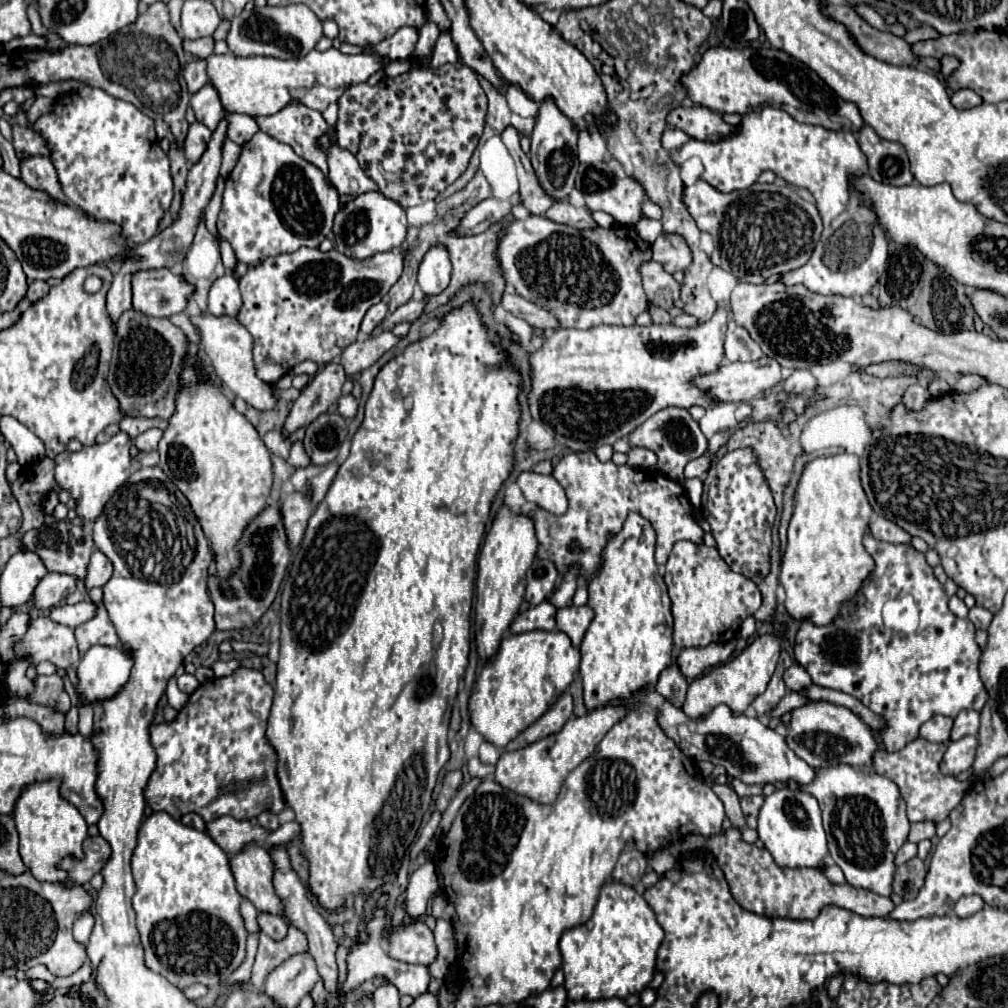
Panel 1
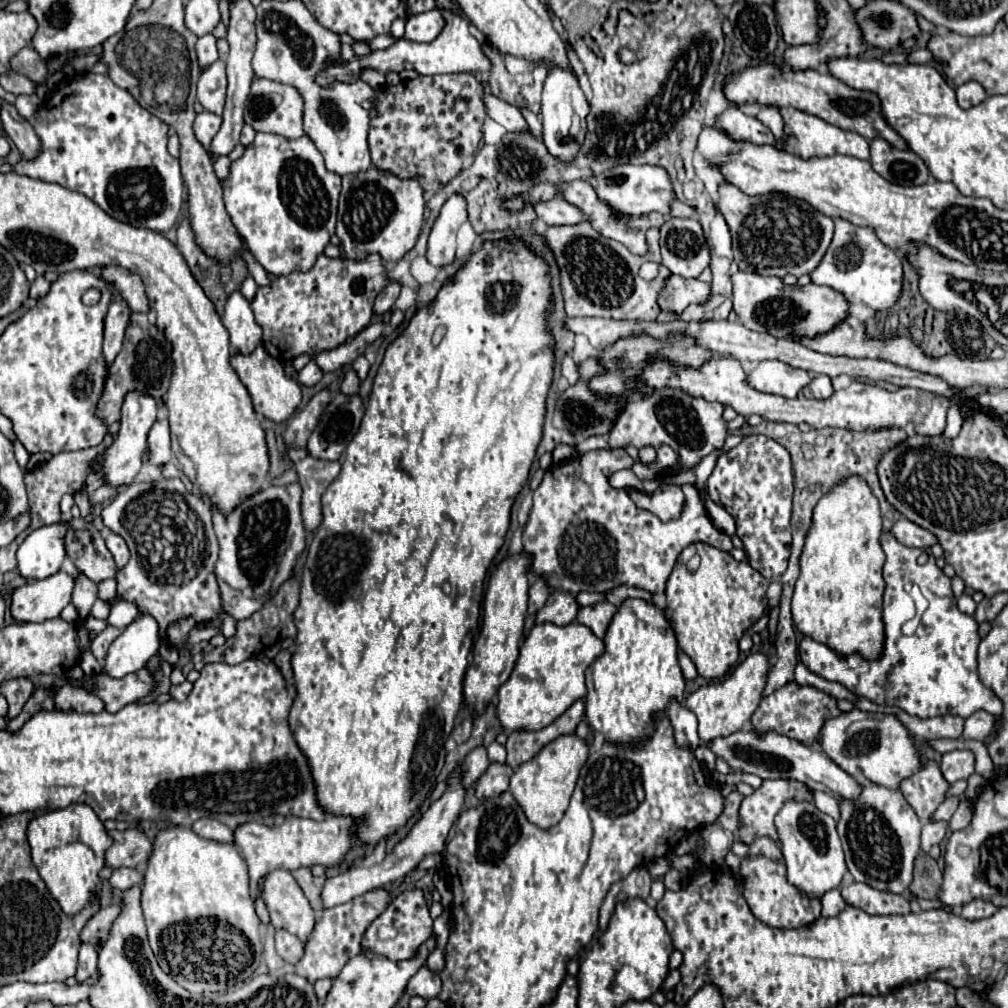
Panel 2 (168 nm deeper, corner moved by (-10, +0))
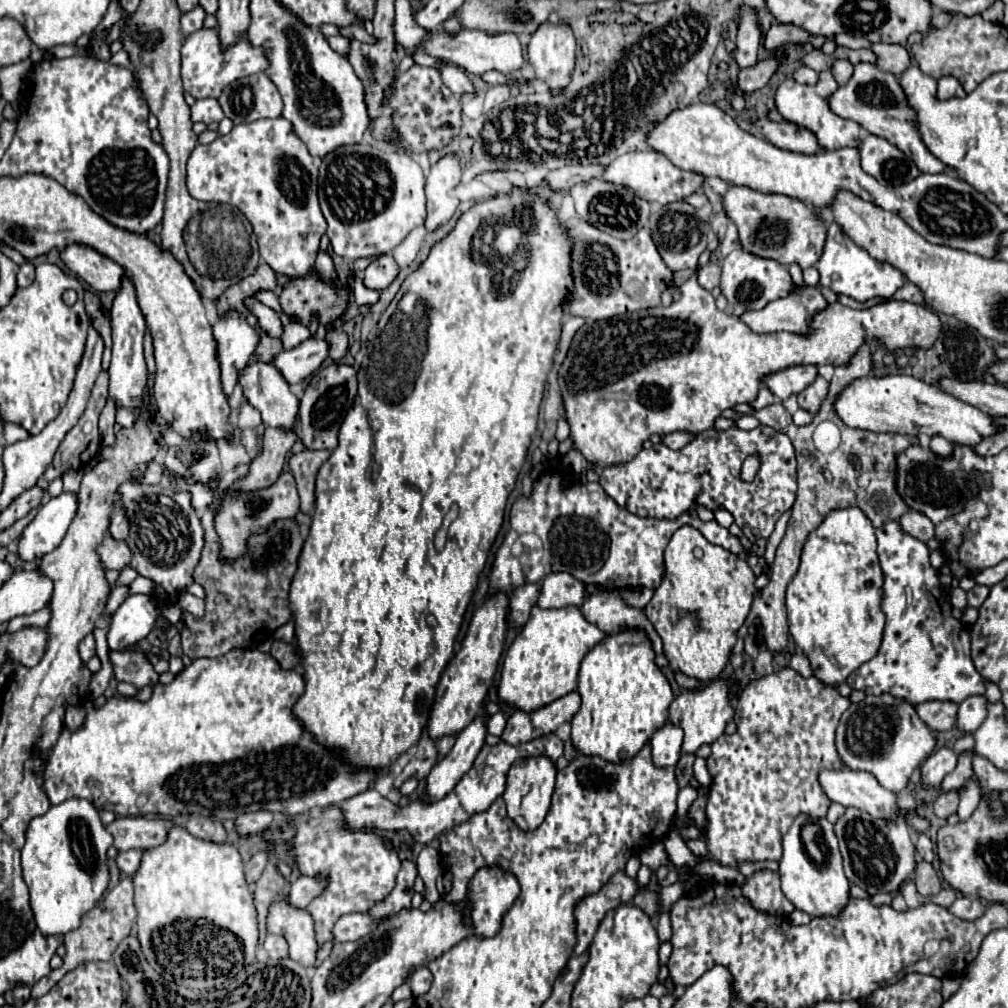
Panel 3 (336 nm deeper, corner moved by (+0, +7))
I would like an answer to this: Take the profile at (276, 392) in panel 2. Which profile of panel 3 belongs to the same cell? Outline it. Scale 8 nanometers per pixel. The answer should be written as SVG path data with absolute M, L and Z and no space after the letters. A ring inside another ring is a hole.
M250 362L244 370L240 370L240 378L238 378L246 400L262 414L262 422L266 426L274 426L274 428L294 428L296 424L296 414L298 414L298 398L290 392L288 382L284 380L284 376L266 362Z

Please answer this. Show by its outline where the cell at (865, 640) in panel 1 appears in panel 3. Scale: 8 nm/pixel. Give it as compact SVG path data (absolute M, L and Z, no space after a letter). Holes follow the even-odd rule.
M886 522L880 528L876 528L876 538L878 538L878 558L880 566L884 572L884 584L882 584L882 612L886 616L886 626L884 626L884 638L878 654L862 664L856 672L848 676L848 684L854 690L862 690L866 696L868 694L892 694L894 698L908 700L912 706L930 702L930 700L950 700L960 704L964 698L970 698L972 694L986 694L986 682L982 676L976 672L972 658L970 658L970 628L964 626L960 620L952 616L952 606L950 600L946 598L944 590L940 588L938 582L938 570L930 566L928 560L928 546L910 534L904 534L898 522ZM904 588L912 588L912 604L910 604L910 618L902 618L902 614L908 608L906 592Z

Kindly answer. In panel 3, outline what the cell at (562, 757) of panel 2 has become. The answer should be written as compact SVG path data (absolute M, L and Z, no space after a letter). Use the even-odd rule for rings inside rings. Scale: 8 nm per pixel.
M538 756L538 758L520 758L512 764L510 772L508 772L508 780L506 780L506 790L502 794L506 808L508 808L508 816L522 828L522 830L536 830L548 810L550 810L550 802L552 802L552 794L554 794L554 786L556 786L556 764L548 758L548 756Z

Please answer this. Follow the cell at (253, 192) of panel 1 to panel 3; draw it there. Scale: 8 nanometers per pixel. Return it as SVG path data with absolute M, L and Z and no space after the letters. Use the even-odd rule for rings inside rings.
M264 118L250 124L238 124L230 134L216 138L212 144L198 144L188 160L188 190L202 202L224 202L236 206L252 224L260 258L282 276L304 276L316 260L320 238L326 232L326 220L318 204L318 168L320 158L308 154L306 144L292 134L292 124L286 118Z

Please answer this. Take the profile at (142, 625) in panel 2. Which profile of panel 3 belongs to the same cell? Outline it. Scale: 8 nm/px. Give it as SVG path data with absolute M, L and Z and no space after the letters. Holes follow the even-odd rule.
M134 594L128 596L116 614L112 616L108 630L108 648L110 650L126 650L144 640L160 614L160 608L152 596Z

